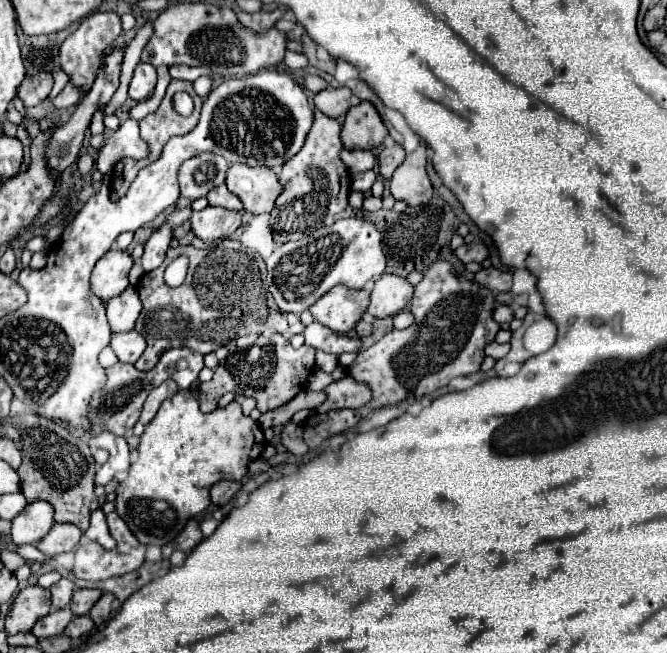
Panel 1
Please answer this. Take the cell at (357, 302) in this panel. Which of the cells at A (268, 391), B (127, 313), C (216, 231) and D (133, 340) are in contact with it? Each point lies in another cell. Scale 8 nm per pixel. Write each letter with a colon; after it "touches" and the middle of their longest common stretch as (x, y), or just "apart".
A: apart
B: apart
C: apart
D: apart

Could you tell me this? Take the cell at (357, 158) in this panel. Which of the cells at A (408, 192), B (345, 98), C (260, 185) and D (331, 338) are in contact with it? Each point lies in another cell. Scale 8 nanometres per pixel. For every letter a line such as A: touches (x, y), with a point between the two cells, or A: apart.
A: apart
B: apart
C: apart
D: apart

